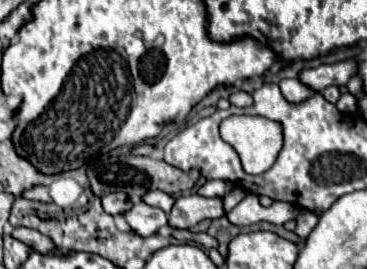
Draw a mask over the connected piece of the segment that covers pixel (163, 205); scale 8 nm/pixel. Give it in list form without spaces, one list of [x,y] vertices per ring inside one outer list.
[[[151,190],[143,196],[143,200],[149,204],[149,206],[157,206],[165,212],[171,212],[171,204],[175,204],[175,198],[169,196],[167,192],[161,192],[161,190]]]

